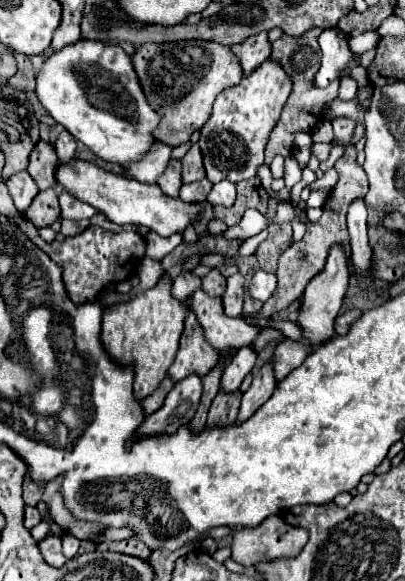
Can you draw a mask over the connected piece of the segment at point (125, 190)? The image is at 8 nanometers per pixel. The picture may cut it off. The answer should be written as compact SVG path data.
M74 158L68 164L60 164L56 168L56 184L62 188L62 192L68 192L70 196L84 200L86 204L92 204L108 220L116 224L142 224L158 232L160 236L182 232L200 214L198 204L186 204L180 198L170 198L156 184L142 184L138 180L112 174L86 160Z

